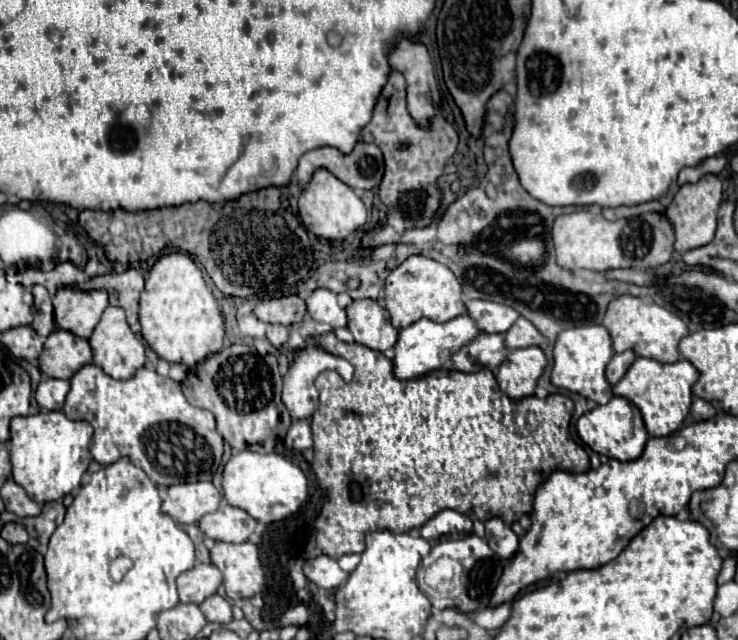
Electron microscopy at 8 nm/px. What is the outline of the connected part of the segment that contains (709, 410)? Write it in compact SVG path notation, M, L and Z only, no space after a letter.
M695 398L693 404L691 404L691 414L693 414L695 420L709 420L709 418L715 416L715 408L707 400Z

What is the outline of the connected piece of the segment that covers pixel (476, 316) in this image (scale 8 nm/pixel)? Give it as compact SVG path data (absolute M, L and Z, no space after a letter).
M467 300L467 314L475 320L481 332L507 332L519 314L505 304L495 304L489 300Z

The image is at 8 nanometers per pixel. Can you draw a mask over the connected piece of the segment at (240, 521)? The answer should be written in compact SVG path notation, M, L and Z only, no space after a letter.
M225 502L215 512L205 514L199 520L199 528L205 536L209 536L211 540L223 540L223 542L249 540L255 526L257 522L251 520L247 512L243 512L241 508L229 506Z

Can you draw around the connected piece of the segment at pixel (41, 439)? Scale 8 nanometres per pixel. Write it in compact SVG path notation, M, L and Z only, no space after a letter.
M39 412L11 420L11 466L13 480L23 486L27 496L39 504L61 500L81 486L81 476L89 468L89 442L93 428L87 422L67 420L63 412Z

